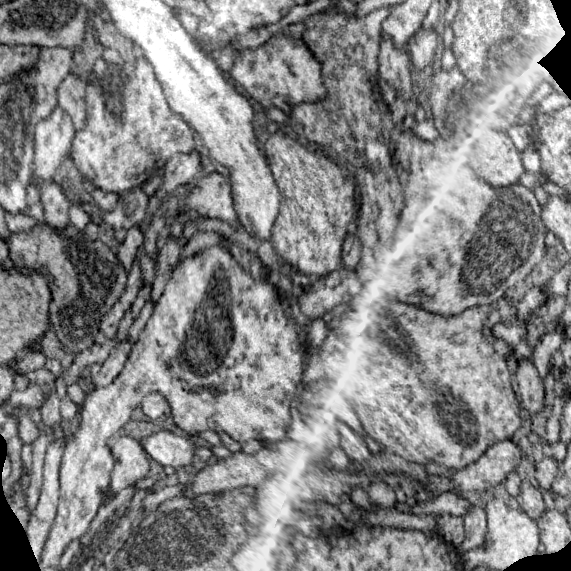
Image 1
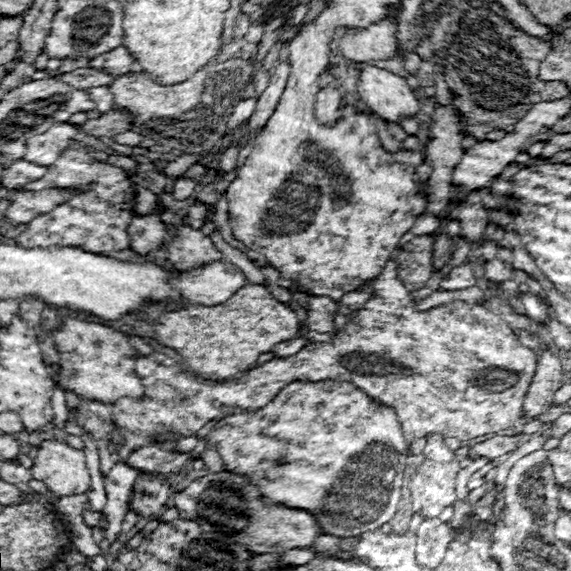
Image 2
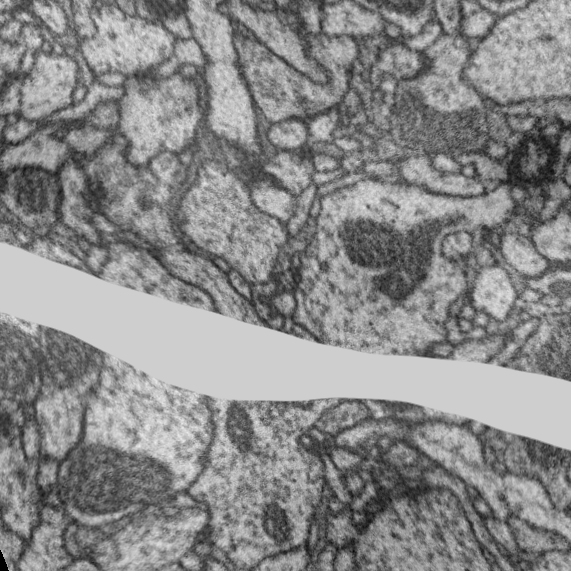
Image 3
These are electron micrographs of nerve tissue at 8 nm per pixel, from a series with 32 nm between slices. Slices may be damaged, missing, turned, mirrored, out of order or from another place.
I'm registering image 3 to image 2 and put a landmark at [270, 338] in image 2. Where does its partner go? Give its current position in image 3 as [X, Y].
[240, 262]

